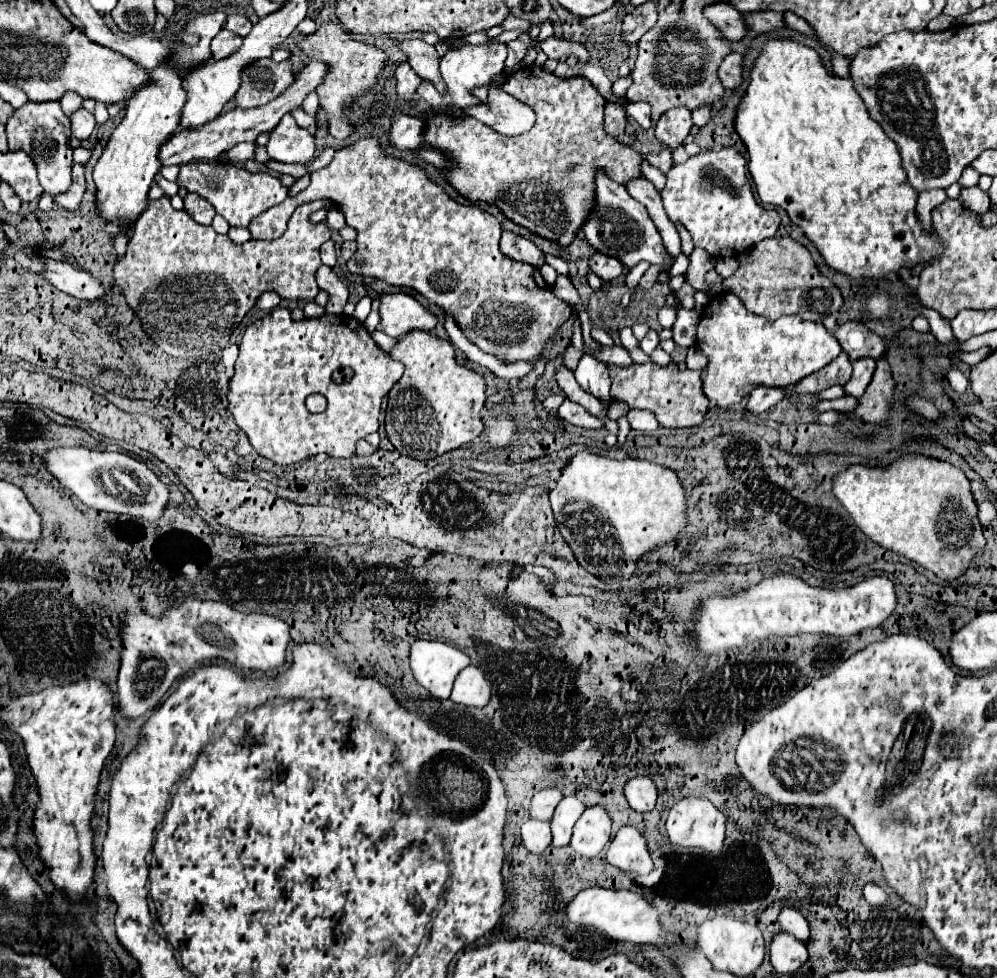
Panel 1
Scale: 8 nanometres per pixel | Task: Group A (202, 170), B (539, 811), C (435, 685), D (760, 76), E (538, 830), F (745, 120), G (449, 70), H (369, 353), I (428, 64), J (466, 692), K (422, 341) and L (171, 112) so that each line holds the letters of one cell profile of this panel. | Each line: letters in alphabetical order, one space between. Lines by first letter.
A
B
C
D F
E
G
H
I
J
K
L

